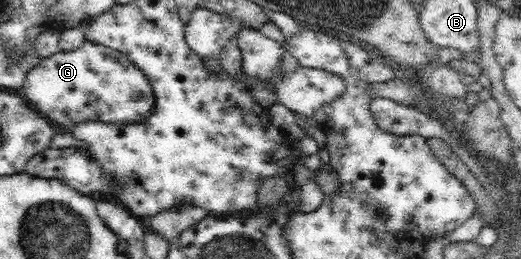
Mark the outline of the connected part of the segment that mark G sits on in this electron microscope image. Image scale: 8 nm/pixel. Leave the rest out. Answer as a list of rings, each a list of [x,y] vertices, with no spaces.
[[[87,40],[80,48],[67,51],[60,49],[51,55],[37,60],[38,63],[27,73],[23,84],[24,94],[30,100],[30,105],[48,118],[50,123],[66,127],[82,121],[98,120],[123,125],[142,122],[150,114],[155,98],[153,88],[126,53]]]

